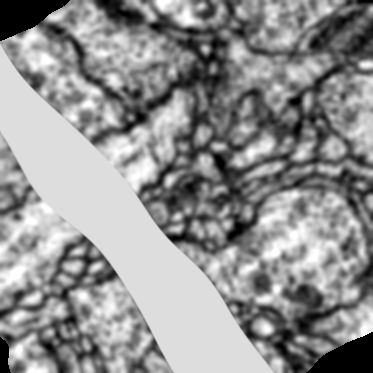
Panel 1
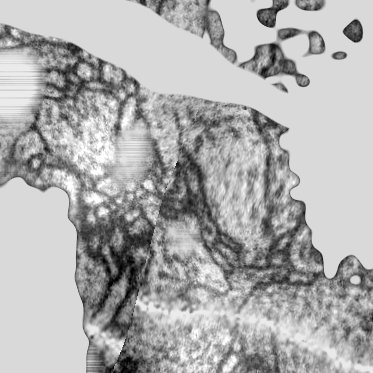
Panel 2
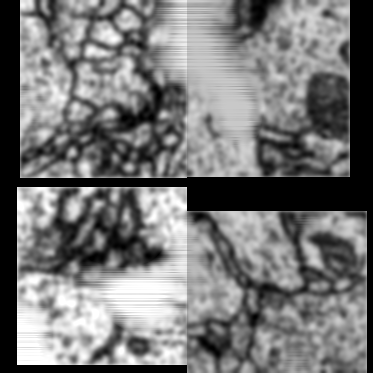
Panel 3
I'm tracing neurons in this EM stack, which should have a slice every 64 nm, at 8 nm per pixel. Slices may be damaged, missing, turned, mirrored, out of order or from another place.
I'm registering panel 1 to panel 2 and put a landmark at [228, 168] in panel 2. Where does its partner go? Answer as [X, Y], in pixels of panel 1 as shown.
[174, 127]

